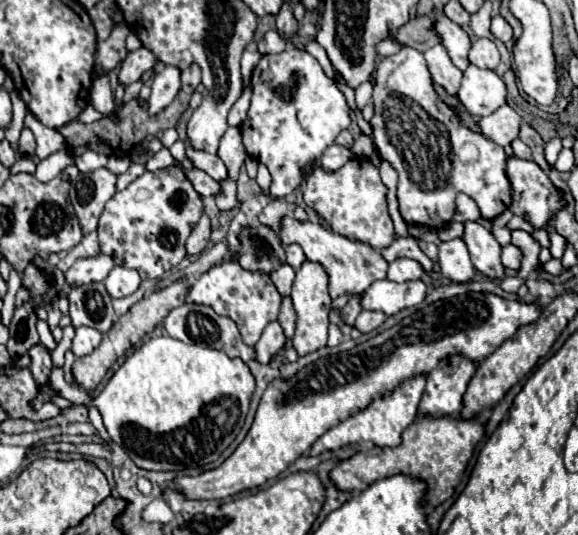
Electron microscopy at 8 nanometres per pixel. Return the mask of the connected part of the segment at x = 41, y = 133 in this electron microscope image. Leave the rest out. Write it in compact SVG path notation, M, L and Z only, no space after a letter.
M32 112L26 114L24 126L30 128L36 136L36 156L38 158L48 158L50 154L54 154L66 146L64 136L60 136L58 130L44 128L44 124L40 124L40 120L36 120L36 116L32 116Z

